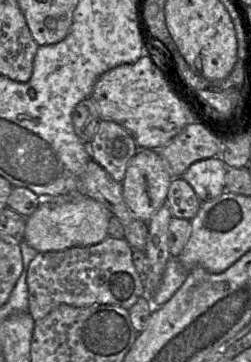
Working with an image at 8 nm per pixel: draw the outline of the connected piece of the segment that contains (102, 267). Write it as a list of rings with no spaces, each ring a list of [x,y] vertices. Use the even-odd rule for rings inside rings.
[[[112,236],[93,245],[38,252],[26,277],[27,311],[38,321],[60,304],[73,307],[113,304],[128,310],[145,295],[144,280],[133,265],[132,254],[133,248],[124,238]]]

